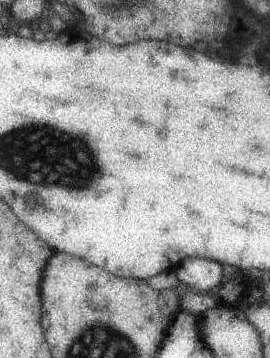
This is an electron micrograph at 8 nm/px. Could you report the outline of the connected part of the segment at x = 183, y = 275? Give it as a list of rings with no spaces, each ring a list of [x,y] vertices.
[[[187,259],[175,269],[177,278],[197,291],[209,291],[223,281],[223,265],[211,259]]]

